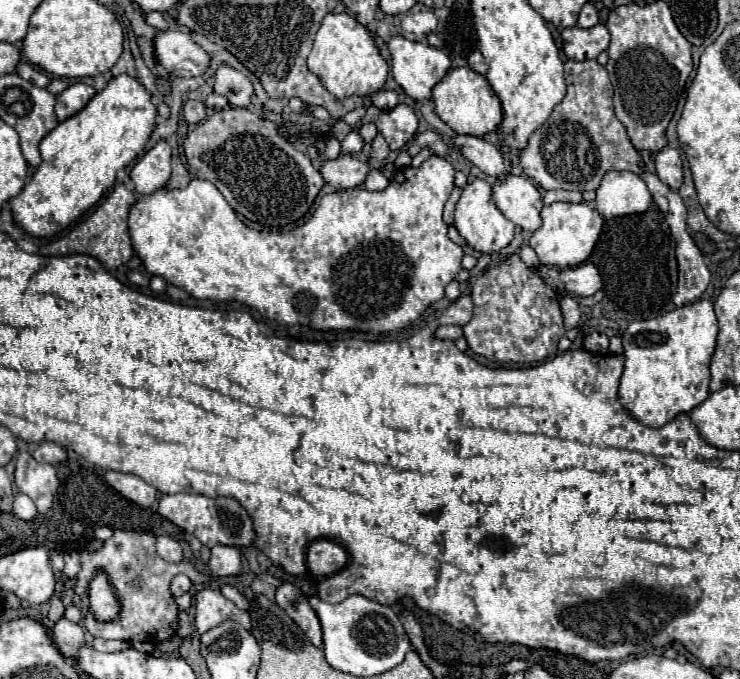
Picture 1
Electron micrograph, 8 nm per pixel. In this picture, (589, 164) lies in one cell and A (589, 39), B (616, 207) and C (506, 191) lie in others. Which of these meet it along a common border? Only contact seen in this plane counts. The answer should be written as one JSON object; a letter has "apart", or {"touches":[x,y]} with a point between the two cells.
{"A":{"touches":[581,60]},"B":{"touches":[615,169]},"C":{"touches":[531,180]}}

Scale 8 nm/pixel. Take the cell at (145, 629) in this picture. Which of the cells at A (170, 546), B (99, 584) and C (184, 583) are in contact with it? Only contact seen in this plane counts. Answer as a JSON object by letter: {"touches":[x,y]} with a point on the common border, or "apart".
{"A":{"touches":[162,557]},"B":{"touches":[114,592]},"C":{"touches":[170,585]}}

